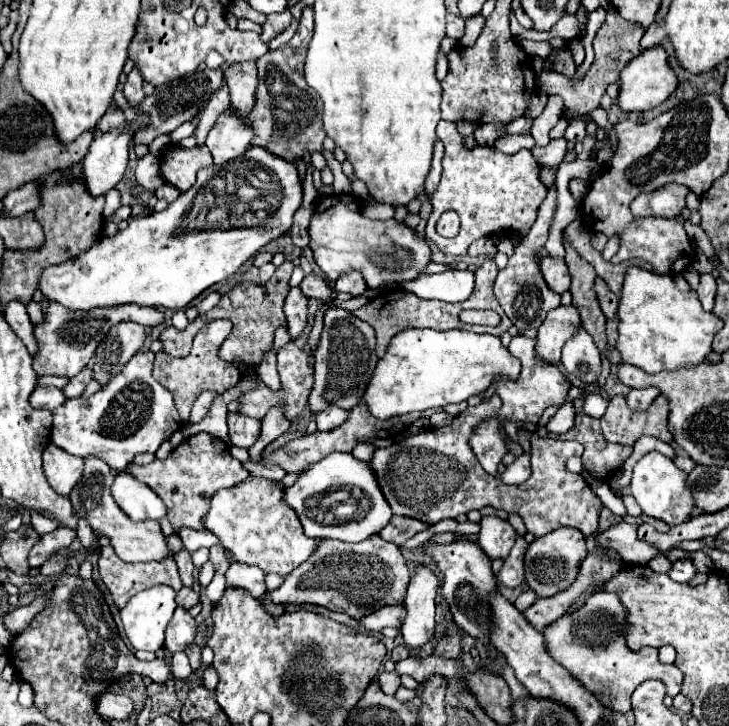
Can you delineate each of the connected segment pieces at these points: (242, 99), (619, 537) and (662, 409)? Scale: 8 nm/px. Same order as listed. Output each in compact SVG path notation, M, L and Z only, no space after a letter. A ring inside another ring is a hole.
M242 61L232 63L224 69L224 81L230 91L232 107L238 109L242 115L250 113L254 107L254 89L258 85L256 61Z
M618 523L618 525L606 529L604 533L598 535L596 543L616 549L620 553L620 557L624 559L624 563L628 563L628 565L646 565L658 555L668 557L668 551L660 551L654 545L638 539L636 527L628 525L628 523Z
M624 395L608 399L608 409L602 415L604 437L612 443L634 445L642 435L652 435L660 441L672 443L674 435L668 429L668 399L658 395L648 409L630 409Z

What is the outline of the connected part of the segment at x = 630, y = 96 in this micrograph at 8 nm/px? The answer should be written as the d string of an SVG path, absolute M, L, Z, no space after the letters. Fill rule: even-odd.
M658 45L646 51L640 51L638 57L634 57L622 71L620 71L620 93L616 105L622 111L648 111L660 105L670 97L670 93L676 89L678 81L674 71L668 65L666 51Z

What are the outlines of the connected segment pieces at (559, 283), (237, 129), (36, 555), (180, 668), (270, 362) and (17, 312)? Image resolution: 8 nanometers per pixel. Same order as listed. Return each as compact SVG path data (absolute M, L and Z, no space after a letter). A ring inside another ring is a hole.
M546 257L546 261L540 263L540 271L542 271L542 277L544 277L546 285L554 293L562 295L564 291L570 289L570 275L568 275L568 269L566 269L566 261Z
M232 109L224 111L206 139L206 147L212 153L214 165L220 167L240 157L250 147L252 135L254 133L250 133L250 129L240 121L238 115L234 115Z
M58 527L56 531L44 535L38 541L38 545L34 545L34 549L30 551L30 557L28 557L30 567L36 567L36 569L42 567L46 559L50 559L56 551L66 549L74 539L76 539L76 533L70 527Z
M186 653L172 655L172 675L174 679L188 679L192 675L192 667L188 665Z
M270 349L264 355L264 359L260 361L256 373L270 389L274 389L274 391L280 389L280 379L278 379L278 371L276 371L276 351L274 349Z
M12 301L4 309L4 317L6 317L6 323L10 325L10 329L14 329L14 333L24 341L28 353L32 357L36 357L38 345L36 345L36 339L34 339L34 327L32 327L32 323L28 319L26 307L22 303L18 303L18 301Z

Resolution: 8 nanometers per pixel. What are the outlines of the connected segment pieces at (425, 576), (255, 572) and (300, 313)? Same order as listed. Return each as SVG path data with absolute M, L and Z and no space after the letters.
M420 563L408 583L408 593L404 599L408 615L400 627L404 643L410 649L418 649L434 637L434 599L438 587L438 575Z
M232 563L230 569L226 571L228 585L248 589L254 597L262 597L266 593L264 577L266 577L266 573L258 567L252 567L252 565L234 565Z
M298 287L290 289L290 293L286 295L286 303L284 303L284 315L290 327L292 339L302 335L306 329L306 309L308 309L306 297L302 297L302 291Z

